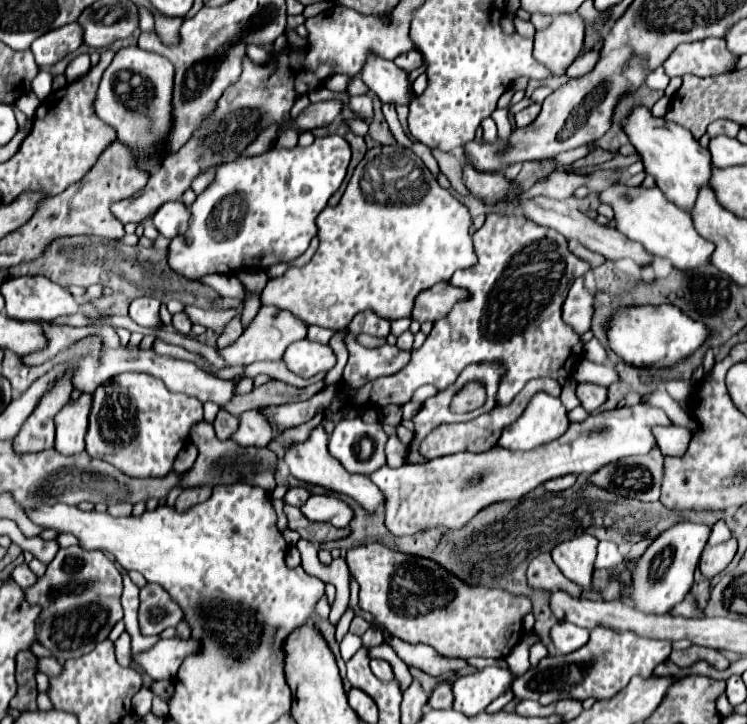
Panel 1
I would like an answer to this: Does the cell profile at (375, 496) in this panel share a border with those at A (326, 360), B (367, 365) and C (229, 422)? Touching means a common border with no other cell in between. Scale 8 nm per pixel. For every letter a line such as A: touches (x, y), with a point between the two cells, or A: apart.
A: apart
B: apart
C: apart

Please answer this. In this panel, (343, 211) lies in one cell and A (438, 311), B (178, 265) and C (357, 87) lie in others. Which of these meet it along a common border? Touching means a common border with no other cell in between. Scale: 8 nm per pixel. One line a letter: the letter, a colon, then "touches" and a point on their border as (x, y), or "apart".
A: touches (425, 290)
B: touches (316, 219)
C: apart

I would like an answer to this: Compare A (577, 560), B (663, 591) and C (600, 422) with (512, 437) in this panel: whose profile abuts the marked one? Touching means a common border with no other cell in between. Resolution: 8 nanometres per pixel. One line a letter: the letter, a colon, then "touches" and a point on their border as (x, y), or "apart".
A: apart
B: apart
C: touches (534, 449)

